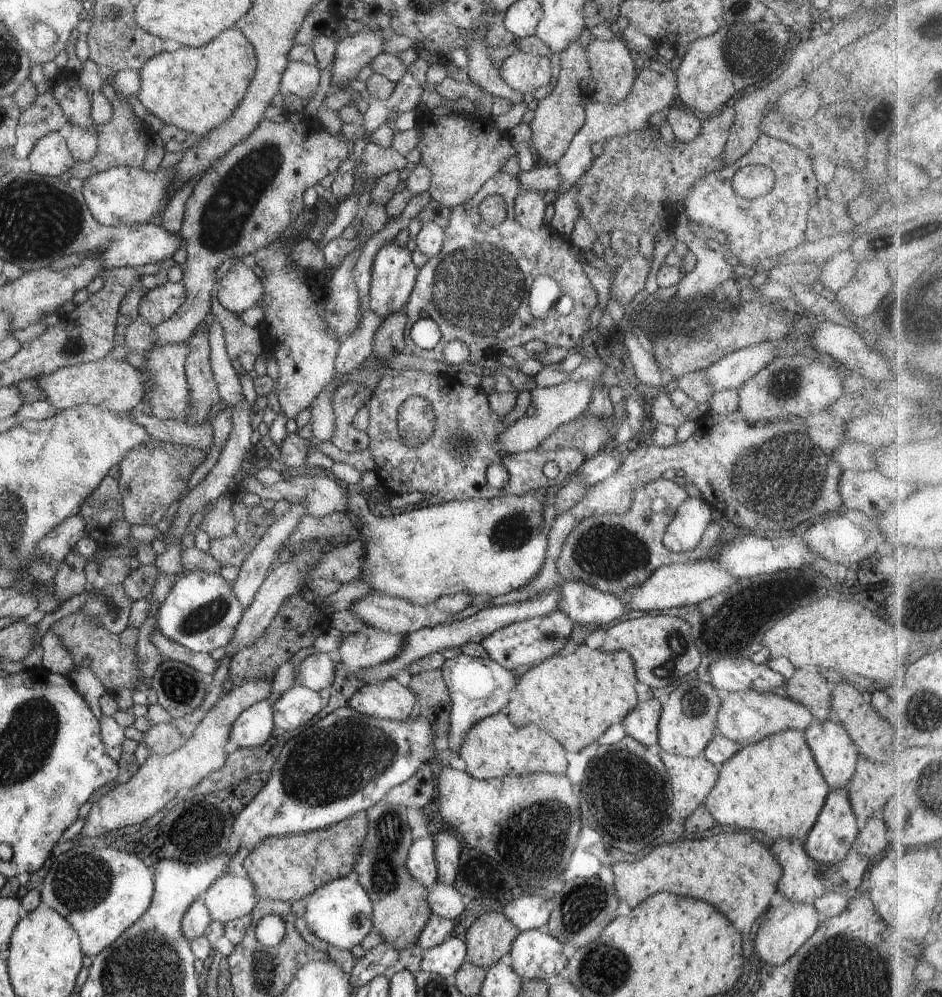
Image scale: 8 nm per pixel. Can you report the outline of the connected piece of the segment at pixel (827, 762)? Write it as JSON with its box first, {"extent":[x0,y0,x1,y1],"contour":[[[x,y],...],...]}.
{"extent":[803,716,861,790],"contour":[[[833,716],[803,731],[807,746],[831,790],[847,788],[861,755],[848,732]]]}

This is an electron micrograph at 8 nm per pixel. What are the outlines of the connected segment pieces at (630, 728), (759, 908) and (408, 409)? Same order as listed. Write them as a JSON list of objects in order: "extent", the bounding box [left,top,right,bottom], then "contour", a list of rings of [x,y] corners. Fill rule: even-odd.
[{"extent":[623,695,660,747],"contour":[[[649,695],[645,700],[639,701],[634,710],[623,719],[626,735],[646,747],[658,743],[660,716],[660,702],[656,697]]]},{"extent":[612,832,782,938],"contour":[[[723,832],[704,840],[699,837],[687,837],[668,842],[652,849],[642,860],[637,862],[616,862],[612,871],[614,885],[620,896],[634,908],[660,892],[670,892],[674,895],[696,898],[714,906],[744,938],[748,937],[754,922],[762,917],[770,907],[770,900],[777,892],[778,882],[782,878],[782,868],[776,862],[774,854],[752,836],[751,832]]]},{"extent":[398,397,435,446],"contour":[[[422,397],[405,400],[398,412],[398,430],[407,446],[420,446],[428,442],[434,432],[435,414],[432,406]]]}]

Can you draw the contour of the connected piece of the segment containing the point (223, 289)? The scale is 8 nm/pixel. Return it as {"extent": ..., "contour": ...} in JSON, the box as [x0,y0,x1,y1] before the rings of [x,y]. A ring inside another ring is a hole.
{"extent":[213,261,264,316],"contour":[[[240,261],[237,264],[233,264],[232,268],[218,280],[213,294],[218,298],[218,302],[224,306],[225,310],[241,316],[244,311],[253,308],[258,305],[258,302],[261,302],[264,290],[261,278],[256,276],[252,268],[248,268]]]}

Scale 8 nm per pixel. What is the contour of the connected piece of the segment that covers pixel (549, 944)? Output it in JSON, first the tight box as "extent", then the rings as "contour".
{"extent":[510,929,568,981],"contour":[[[541,929],[518,934],[510,950],[510,968],[522,980],[547,981],[562,975],[568,963],[563,945]]]}

